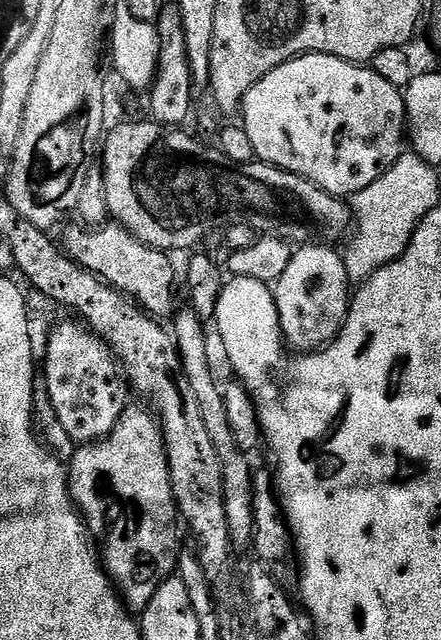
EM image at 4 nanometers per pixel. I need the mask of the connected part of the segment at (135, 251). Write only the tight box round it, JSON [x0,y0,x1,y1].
[64,221,176,317]

